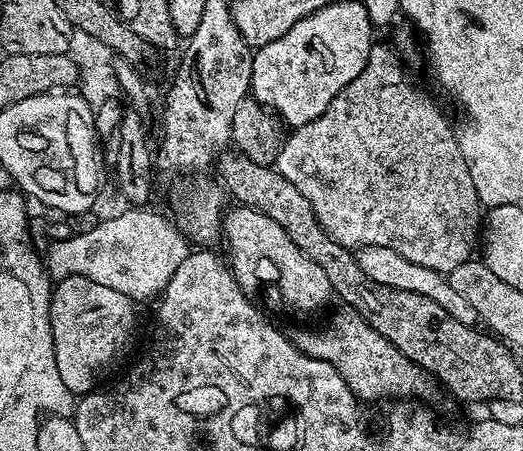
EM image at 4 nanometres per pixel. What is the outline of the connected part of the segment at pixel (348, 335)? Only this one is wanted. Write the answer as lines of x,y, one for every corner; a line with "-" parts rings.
340,307
320,329
299,329
290,339
302,353
329,363
345,379
356,402
383,401
386,397
416,397
416,402
427,403
437,390
437,382
413,359
401,355
381,331
373,331
369,323
355,310

